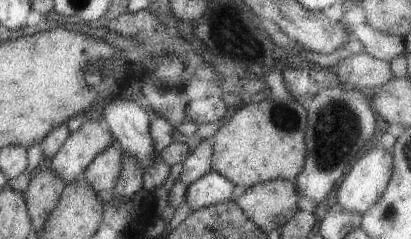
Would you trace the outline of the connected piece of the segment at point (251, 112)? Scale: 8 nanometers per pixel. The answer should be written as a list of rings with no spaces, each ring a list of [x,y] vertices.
[[[268,97],[262,102],[251,102],[242,105],[212,136],[212,168],[224,178],[228,178],[235,186],[244,185],[247,188],[256,184],[265,183],[275,179],[292,180],[302,172],[306,162],[306,105],[301,100],[279,100]]]

